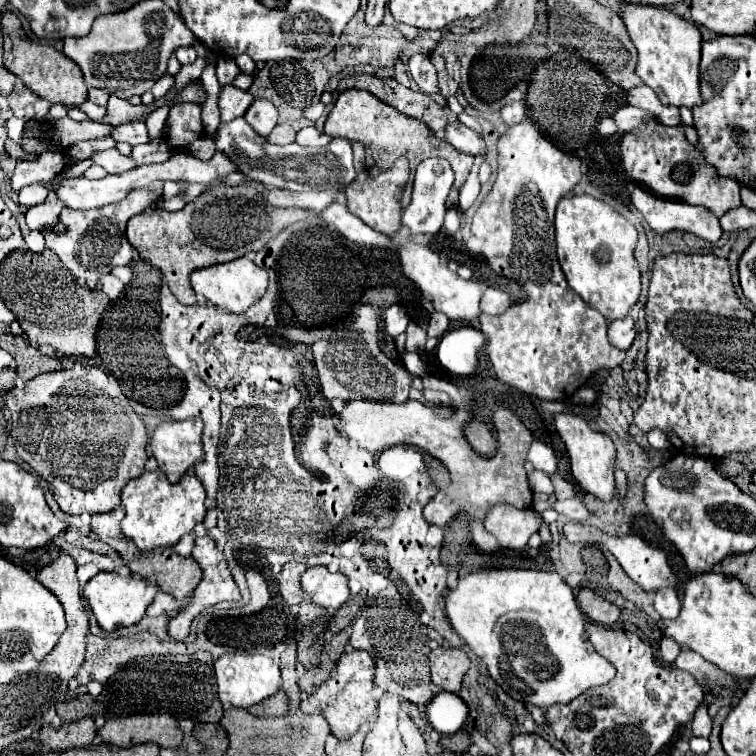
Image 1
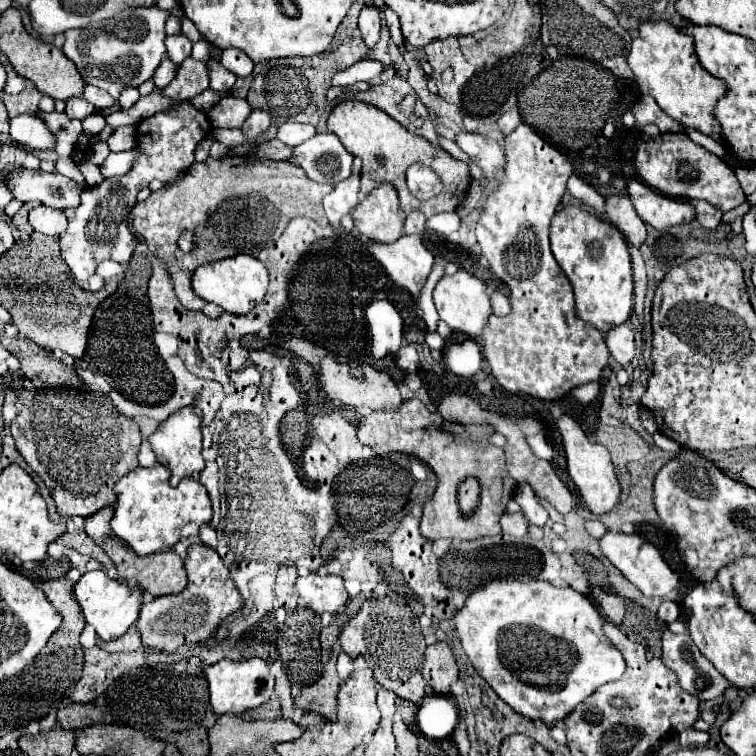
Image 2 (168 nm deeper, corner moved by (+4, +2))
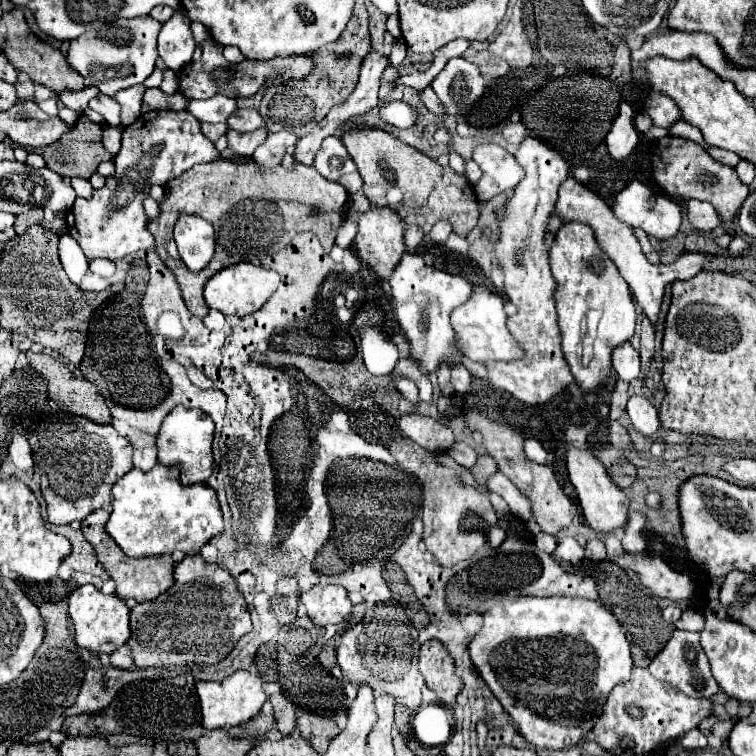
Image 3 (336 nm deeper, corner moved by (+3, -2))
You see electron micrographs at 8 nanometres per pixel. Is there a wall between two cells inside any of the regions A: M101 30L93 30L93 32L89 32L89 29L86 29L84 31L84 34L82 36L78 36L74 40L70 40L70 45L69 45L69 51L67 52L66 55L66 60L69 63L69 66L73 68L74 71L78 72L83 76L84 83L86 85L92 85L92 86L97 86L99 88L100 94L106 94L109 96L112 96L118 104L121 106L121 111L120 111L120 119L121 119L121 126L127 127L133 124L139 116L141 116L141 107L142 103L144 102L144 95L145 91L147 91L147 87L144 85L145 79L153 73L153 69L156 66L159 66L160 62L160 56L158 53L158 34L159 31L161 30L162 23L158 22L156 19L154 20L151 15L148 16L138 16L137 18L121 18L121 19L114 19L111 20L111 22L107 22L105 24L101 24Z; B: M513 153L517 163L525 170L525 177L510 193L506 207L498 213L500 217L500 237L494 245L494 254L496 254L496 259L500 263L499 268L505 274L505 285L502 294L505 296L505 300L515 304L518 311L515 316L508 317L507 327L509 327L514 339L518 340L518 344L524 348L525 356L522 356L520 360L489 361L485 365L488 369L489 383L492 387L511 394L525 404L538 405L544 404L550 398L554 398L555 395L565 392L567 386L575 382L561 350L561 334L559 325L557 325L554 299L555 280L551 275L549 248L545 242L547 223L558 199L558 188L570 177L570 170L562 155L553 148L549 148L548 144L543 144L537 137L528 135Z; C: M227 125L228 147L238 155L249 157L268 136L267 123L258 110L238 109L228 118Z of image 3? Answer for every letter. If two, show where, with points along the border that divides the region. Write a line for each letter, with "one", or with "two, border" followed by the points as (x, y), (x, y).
A: two, border (143, 85), (135, 84), (119, 89), (113, 96)
B: one
C: two, border (228, 129), (234, 128), (241, 132), (252, 131), (257, 128), (265, 129)

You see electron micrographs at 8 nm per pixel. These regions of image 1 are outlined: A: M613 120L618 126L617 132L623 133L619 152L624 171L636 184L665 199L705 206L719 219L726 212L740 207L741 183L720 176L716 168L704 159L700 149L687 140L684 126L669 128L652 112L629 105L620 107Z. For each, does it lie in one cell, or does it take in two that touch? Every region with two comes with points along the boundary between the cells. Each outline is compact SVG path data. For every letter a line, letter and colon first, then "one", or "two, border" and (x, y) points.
A: two, border (656, 119), (649, 120), (623, 133)

